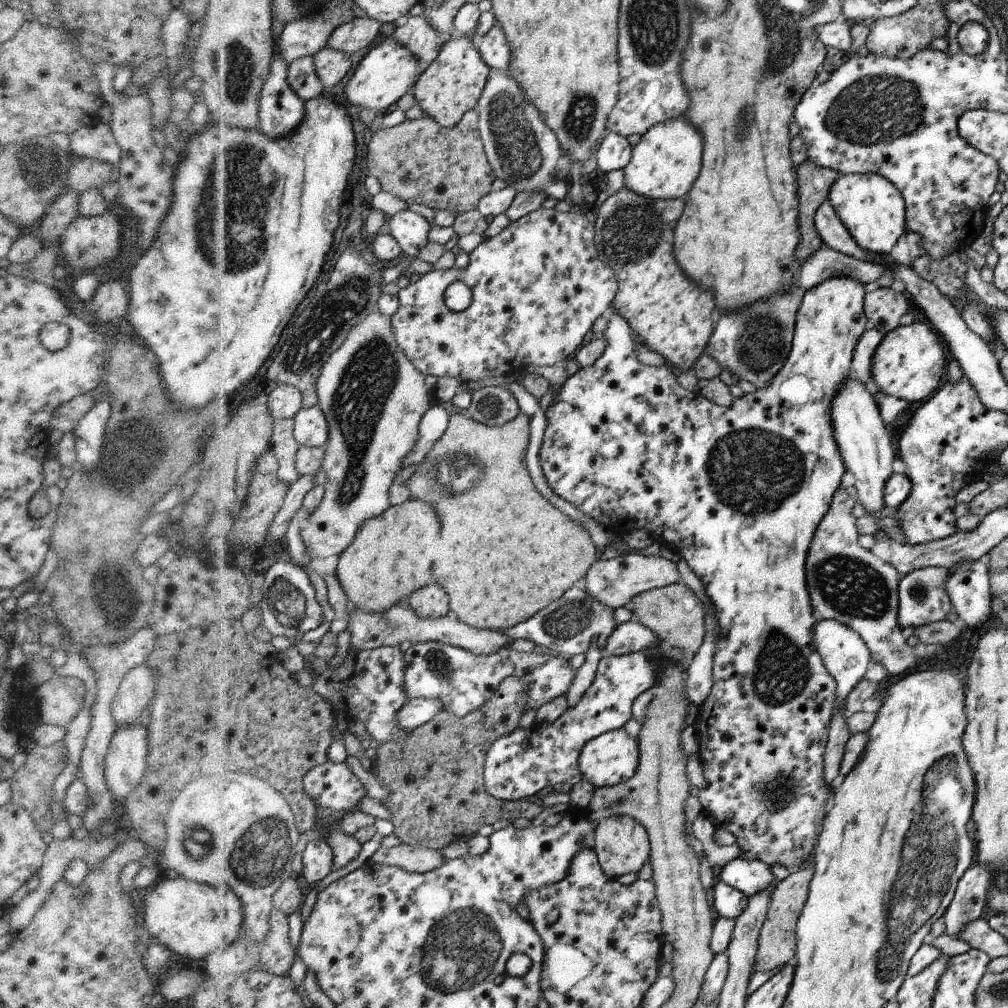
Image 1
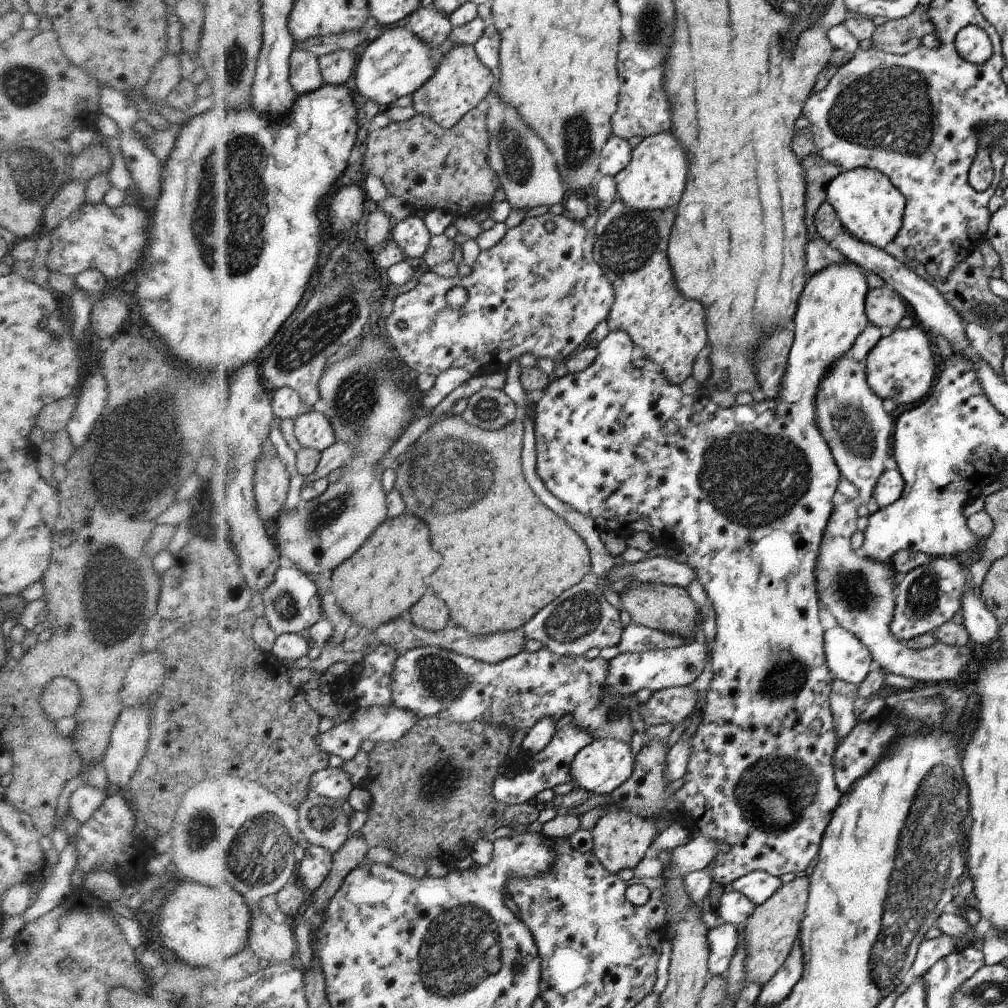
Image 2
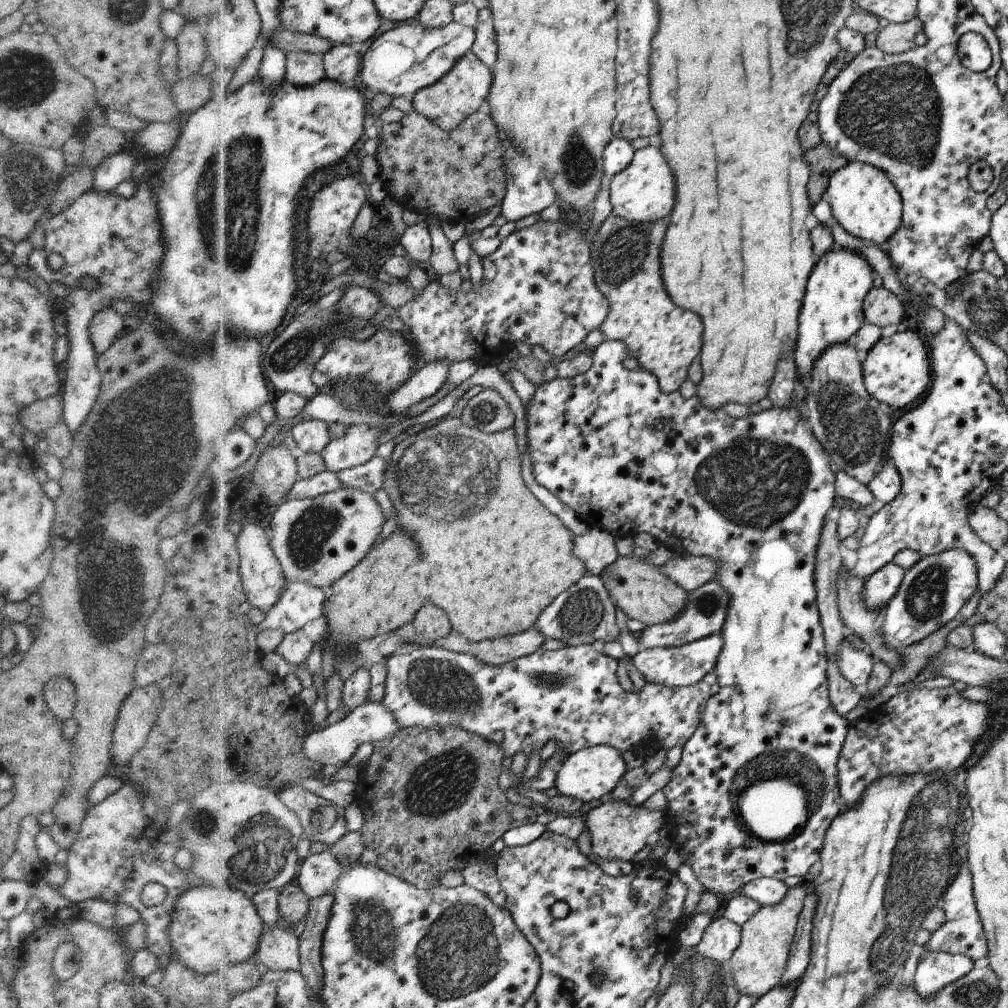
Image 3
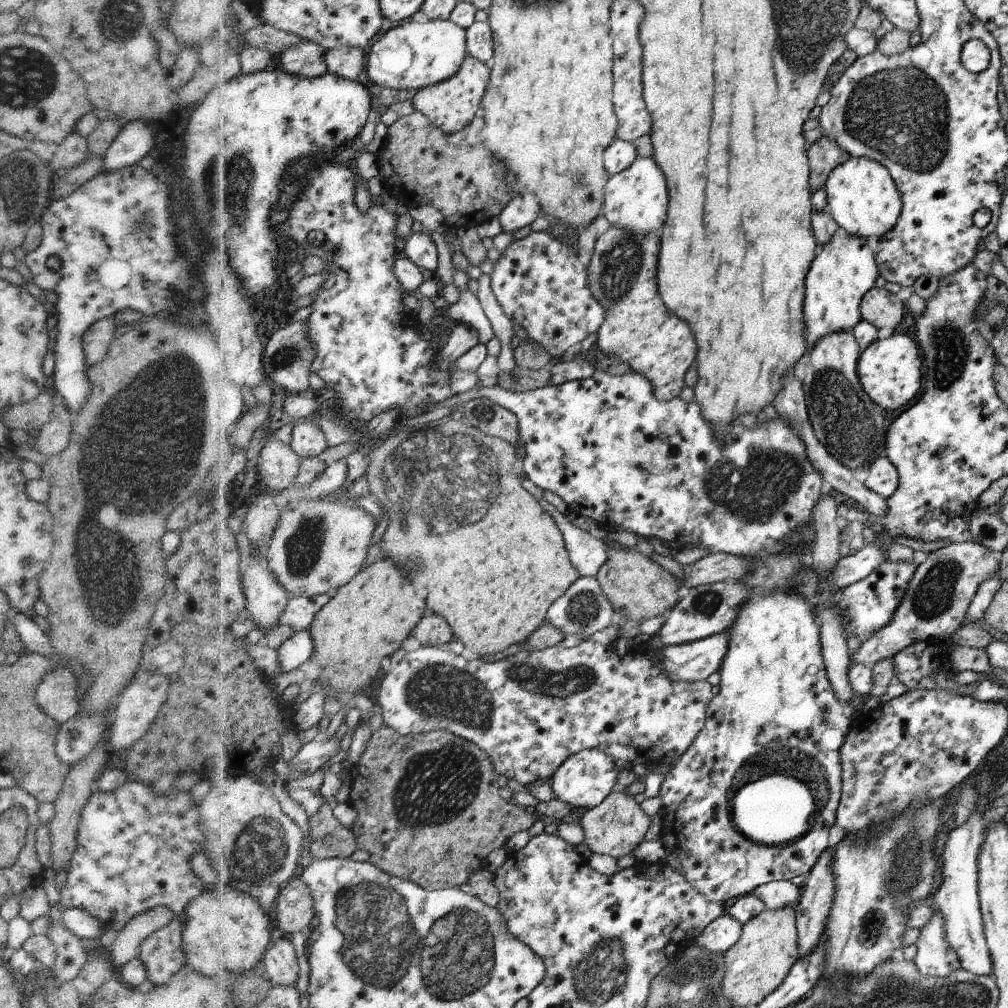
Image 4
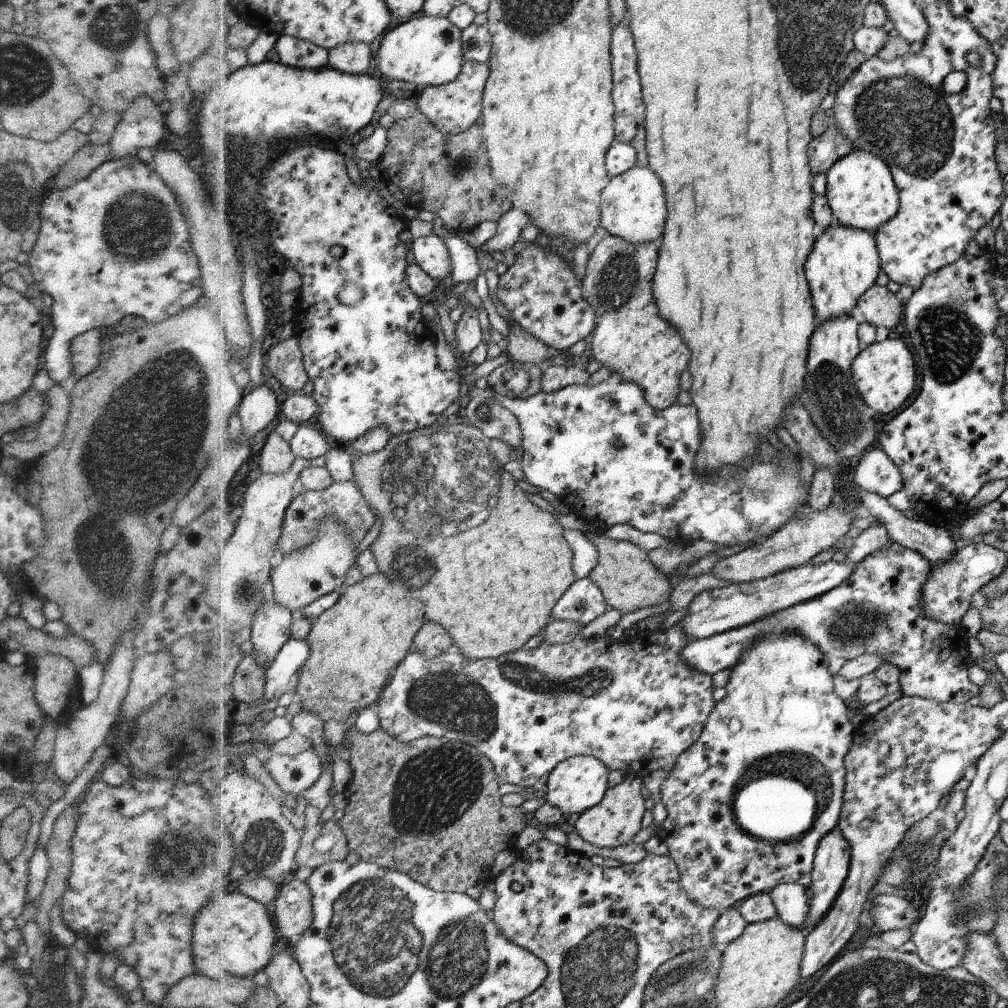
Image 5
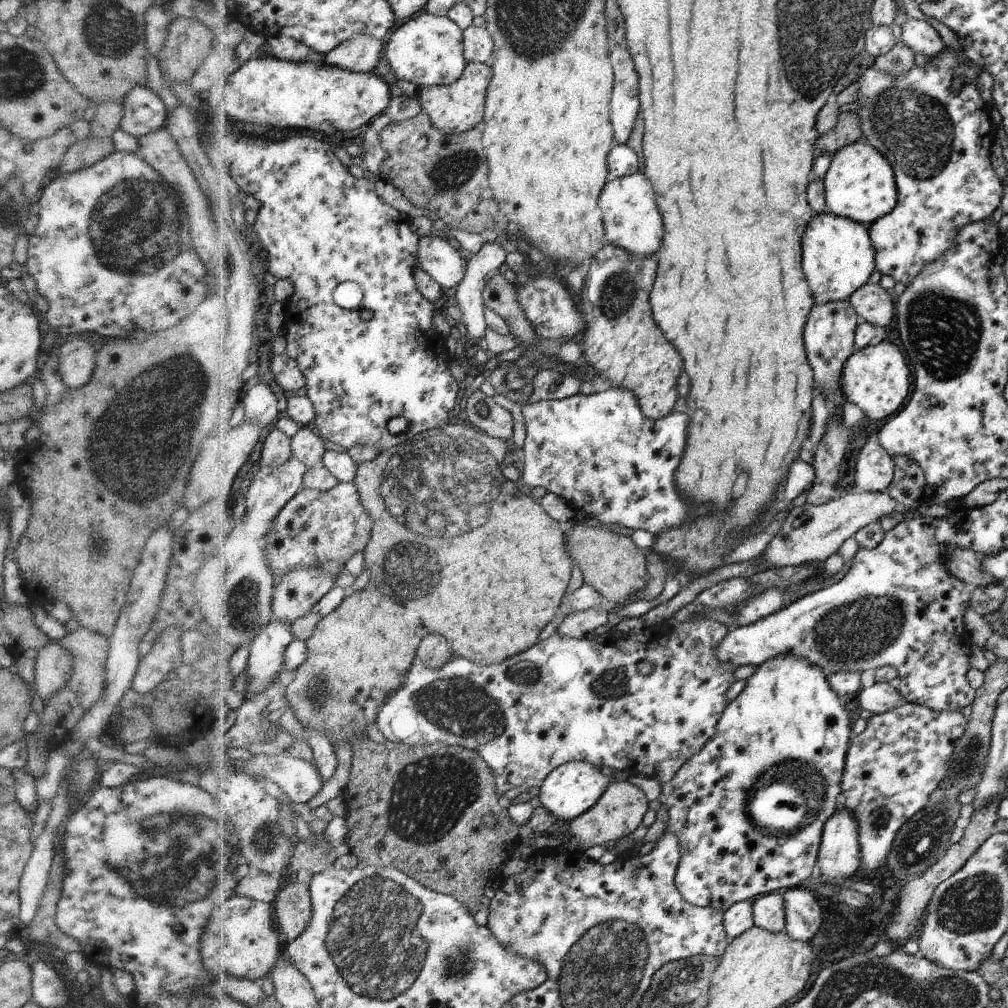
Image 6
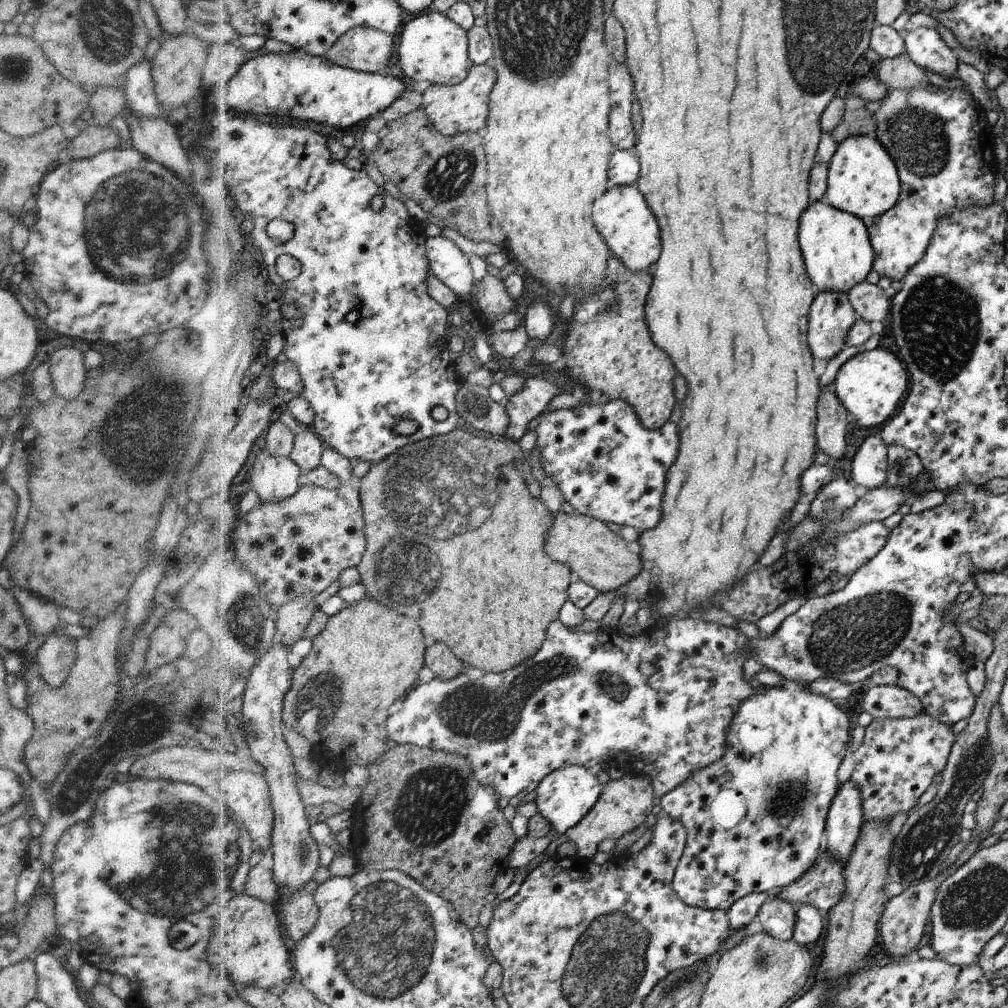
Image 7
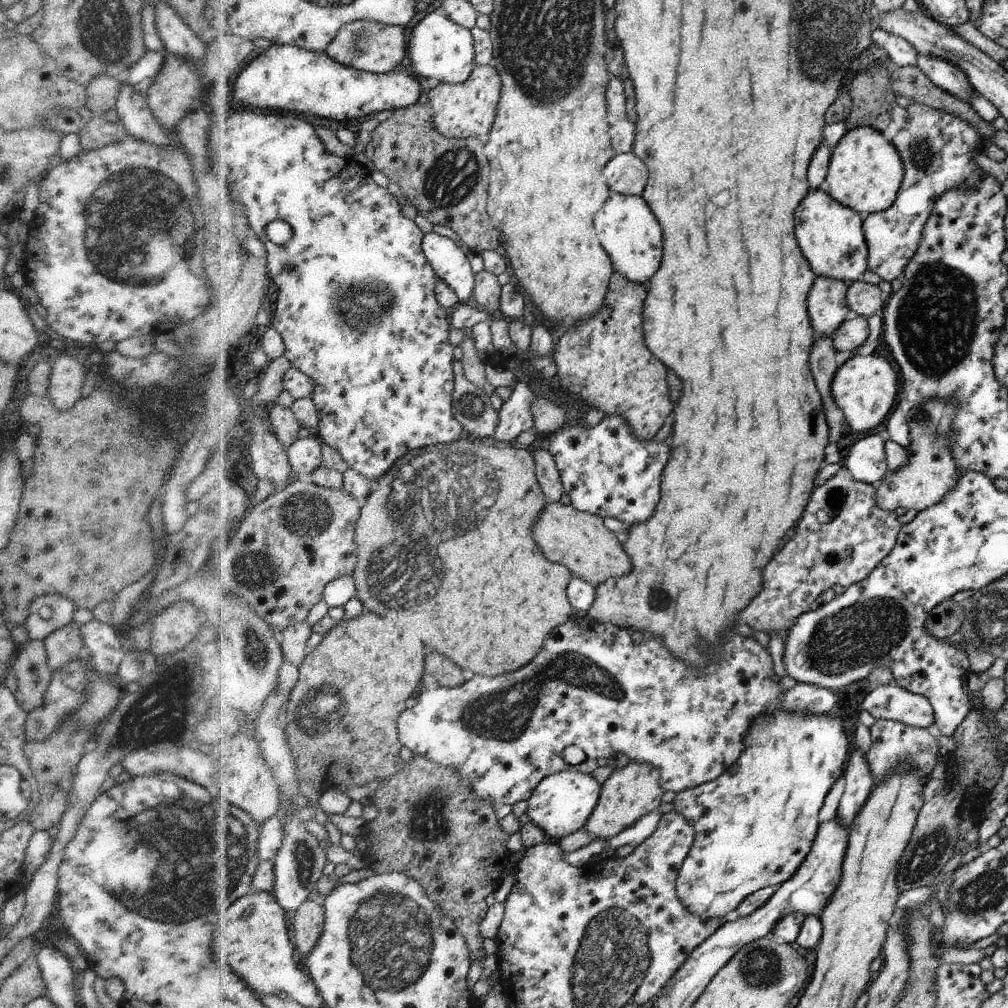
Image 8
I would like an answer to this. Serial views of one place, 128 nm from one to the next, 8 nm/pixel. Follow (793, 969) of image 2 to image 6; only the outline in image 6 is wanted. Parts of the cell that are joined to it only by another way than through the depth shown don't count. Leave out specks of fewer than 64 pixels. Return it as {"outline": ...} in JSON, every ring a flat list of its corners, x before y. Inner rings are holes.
{"outline":[[841,805,823,829,817,879,835,883,855,874,861,859,859,838,856,818]]}

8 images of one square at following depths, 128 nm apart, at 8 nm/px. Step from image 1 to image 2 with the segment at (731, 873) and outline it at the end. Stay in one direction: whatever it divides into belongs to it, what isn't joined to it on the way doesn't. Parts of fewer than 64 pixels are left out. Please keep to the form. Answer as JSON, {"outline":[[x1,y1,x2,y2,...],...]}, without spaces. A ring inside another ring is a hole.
{"outline":[[756,870,756,872,751,872,739,878,738,881,731,882,729,888,741,892,755,905,762,905,779,892,779,889,782,888,782,882,780,882,780,877]]}

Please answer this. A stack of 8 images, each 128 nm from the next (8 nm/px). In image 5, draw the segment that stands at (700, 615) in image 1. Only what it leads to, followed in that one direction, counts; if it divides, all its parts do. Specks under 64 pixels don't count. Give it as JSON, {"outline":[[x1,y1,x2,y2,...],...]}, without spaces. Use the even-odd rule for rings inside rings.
{"outline":[[584,534,595,543,599,551,598,565,588,577,601,589,608,607,626,615,643,608,661,605,670,599,670,592,673,592,671,580,654,566,646,551,630,542,610,539,605,534]]}

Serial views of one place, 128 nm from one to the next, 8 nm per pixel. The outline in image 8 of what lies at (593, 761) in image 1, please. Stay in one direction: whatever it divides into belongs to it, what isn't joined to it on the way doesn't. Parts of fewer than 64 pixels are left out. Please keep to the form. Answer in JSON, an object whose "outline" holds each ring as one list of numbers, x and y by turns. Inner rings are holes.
{"outline":[[563,770,551,774,535,786,532,796,527,800,526,814,542,832,560,840,584,828,591,814,595,812,596,805,599,804,601,792,602,786,591,774,577,770]]}

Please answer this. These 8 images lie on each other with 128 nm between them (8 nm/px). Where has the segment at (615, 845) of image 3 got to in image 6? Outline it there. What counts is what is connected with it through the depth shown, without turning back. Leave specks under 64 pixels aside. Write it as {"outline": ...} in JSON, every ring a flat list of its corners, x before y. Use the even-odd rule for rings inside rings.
{"outline":[[626,780,616,781,590,810,571,821,569,835,580,844,582,852,592,846,598,846,598,844,618,842,622,838,630,836,642,824,642,816,646,810,648,810,648,800,637,785]]}

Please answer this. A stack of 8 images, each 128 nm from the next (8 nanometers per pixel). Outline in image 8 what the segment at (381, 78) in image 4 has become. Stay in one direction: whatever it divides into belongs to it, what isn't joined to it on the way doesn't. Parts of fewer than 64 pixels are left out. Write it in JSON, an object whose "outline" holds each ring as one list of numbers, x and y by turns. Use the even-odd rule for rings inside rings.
{"outline":[[442,9,411,30,411,60,417,76,436,78,441,83,460,84,466,82,474,72,474,48,470,29,454,22]]}

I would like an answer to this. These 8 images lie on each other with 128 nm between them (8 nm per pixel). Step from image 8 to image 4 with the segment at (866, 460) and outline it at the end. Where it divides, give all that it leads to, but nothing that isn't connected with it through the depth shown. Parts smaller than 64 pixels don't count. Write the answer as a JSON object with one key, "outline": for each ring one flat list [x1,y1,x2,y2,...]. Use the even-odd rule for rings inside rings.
{"outline":[[885,455,876,458,876,462,872,462,872,466,867,468,868,478,863,482,864,486,889,499,899,488,898,468]]}

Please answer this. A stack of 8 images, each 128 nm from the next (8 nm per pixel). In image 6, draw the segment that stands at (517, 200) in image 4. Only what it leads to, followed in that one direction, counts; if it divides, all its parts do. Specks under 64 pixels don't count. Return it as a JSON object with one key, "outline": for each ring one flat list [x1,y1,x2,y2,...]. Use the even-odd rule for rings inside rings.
{"outline":[[498,242,482,245,479,252,467,261,467,276,454,292,463,320,458,327,461,341,483,339,487,329,484,320,484,298,482,296,489,272,495,273,506,260,506,250]]}

